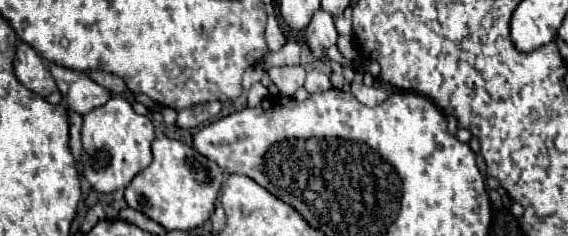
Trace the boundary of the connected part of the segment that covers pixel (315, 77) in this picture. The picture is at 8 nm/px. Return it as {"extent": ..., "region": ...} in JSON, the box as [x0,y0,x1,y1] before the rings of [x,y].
{"extent":[305,71,331,93],"region":[[[309,71],[307,79],[305,79],[305,89],[309,93],[321,93],[321,91],[329,91],[331,89],[331,81],[325,73],[321,71]]]}

